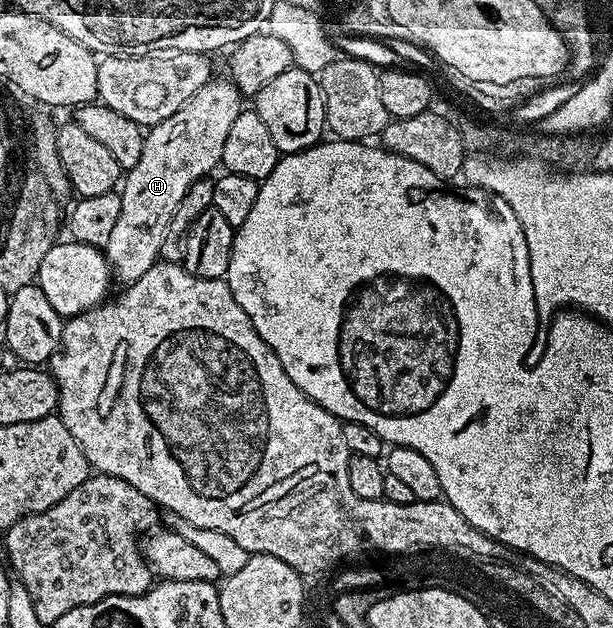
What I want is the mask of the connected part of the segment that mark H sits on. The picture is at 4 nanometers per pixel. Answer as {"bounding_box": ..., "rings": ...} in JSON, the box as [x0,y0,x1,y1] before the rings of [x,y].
{"bounding_box":[104,78,244,285],"rings":[[[212,78],[204,86],[200,86],[200,90],[196,90],[196,94],[192,94],[192,98],[188,98],[188,102],[184,102],[184,106],[180,106],[180,110],[176,110],[172,118],[164,118],[164,122],[153,125],[145,133],[143,154],[121,181],[120,219],[116,221],[116,227],[112,229],[112,235],[104,249],[115,281],[122,280],[123,285],[136,282],[146,271],[152,270],[154,264],[159,263],[162,243],[172,222],[172,214],[176,214],[176,206],[180,206],[184,194],[197,180],[207,179],[211,175],[210,171],[221,165],[228,130],[232,130],[232,122],[236,122],[236,118],[244,110],[242,101],[244,95],[230,78]]]}

